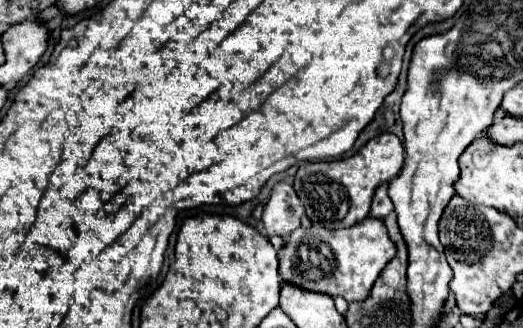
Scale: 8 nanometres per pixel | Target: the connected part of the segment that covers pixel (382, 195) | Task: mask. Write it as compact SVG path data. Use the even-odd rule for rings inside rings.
M388 183L380 185L374 193L374 199L372 199L372 209L370 209L370 217L378 217L378 219L384 219L388 213L394 211L394 205L388 197Z

